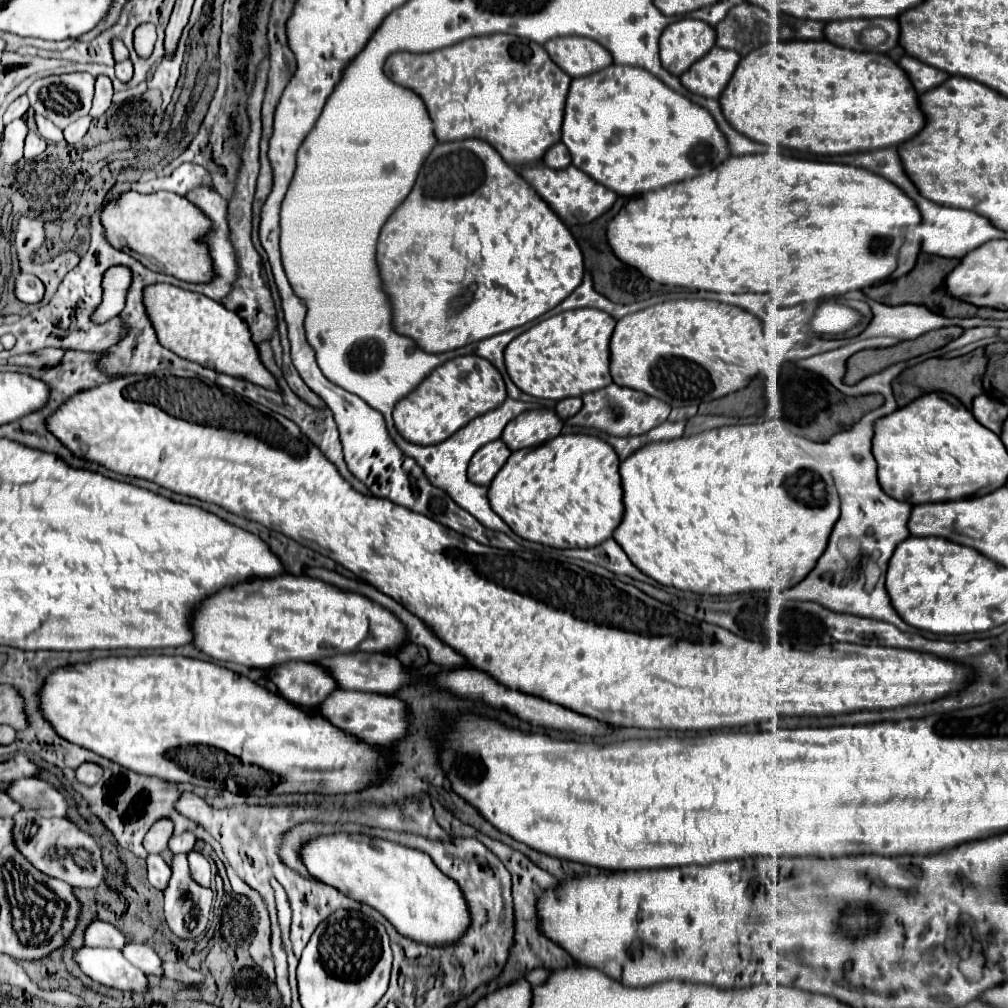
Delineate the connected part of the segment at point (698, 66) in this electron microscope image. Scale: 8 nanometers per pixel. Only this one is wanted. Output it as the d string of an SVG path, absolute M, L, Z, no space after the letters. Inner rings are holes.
M712 47L708 55L698 59L684 75L680 75L680 83L696 95L718 99L728 79L736 71L740 55L736 51Z

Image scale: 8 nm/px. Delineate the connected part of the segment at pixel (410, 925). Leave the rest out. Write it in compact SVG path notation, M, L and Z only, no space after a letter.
M342 831L332 835L318 835L302 843L298 855L314 879L338 889L358 903L374 907L408 939L416 939L418 943L452 943L452 939L464 935L464 927L468 927L468 907L460 895L460 887L456 887L456 881L444 877L434 861L422 851L386 839Z

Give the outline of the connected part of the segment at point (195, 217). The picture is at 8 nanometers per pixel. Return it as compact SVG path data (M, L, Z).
M136 191L118 193L102 207L100 223L106 241L114 249L126 251L152 271L192 283L204 283L214 277L208 247L198 241L210 229L210 219L182 195L168 191L148 195Z

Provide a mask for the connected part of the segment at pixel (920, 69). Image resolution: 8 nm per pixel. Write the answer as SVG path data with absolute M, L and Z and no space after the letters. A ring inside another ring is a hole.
M904 55L898 61L898 65L906 71L910 83L914 85L918 95L922 95L924 91L930 91L932 87L938 87L948 77L948 73L944 73L944 71L940 71L936 67L930 67L926 63L920 63L918 59L914 59L910 55Z

